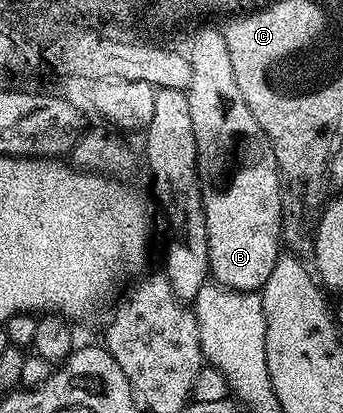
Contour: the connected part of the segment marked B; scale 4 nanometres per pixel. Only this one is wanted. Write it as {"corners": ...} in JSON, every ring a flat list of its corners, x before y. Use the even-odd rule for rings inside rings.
{"corners":[[201,28,193,36,193,45,187,48,187,55,191,62,191,82,187,89,189,105,191,106,191,122,195,126,195,146,197,147,197,179,201,186,201,201,205,212,205,225,207,226,207,250,209,251,209,274,216,283,224,288,230,288,236,292,257,292,271,278,271,270,275,270,277,257,282,255,283,243,281,226,283,217,281,215,281,184,283,188,283,177,277,167,277,154,265,139,265,132,259,126,255,114,247,110,247,102,243,102,243,93,239,90,239,82,235,82,235,73,231,66,231,57,227,50,224,31,217,28]]}

